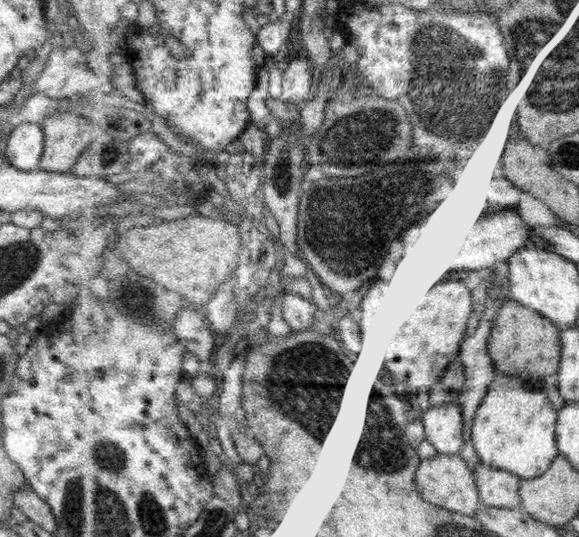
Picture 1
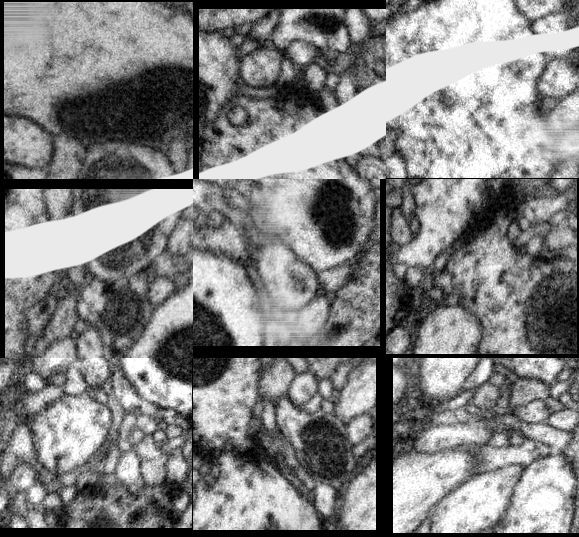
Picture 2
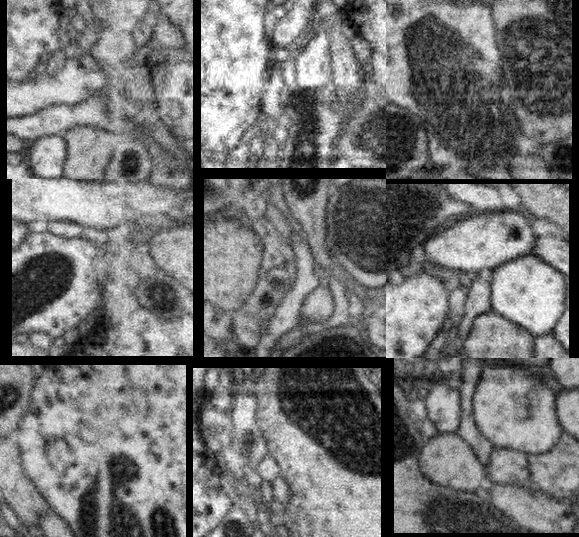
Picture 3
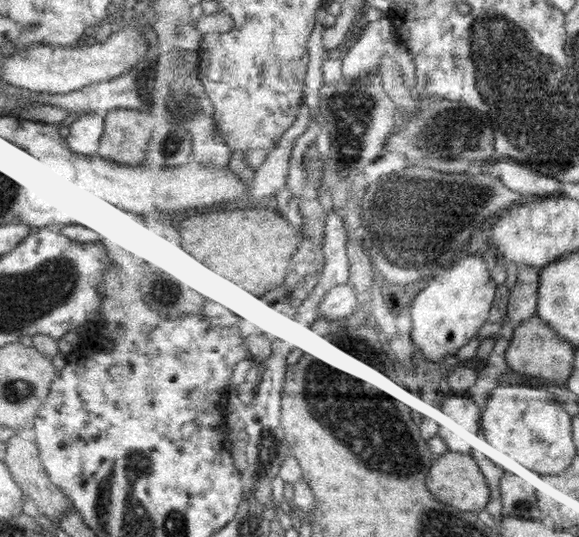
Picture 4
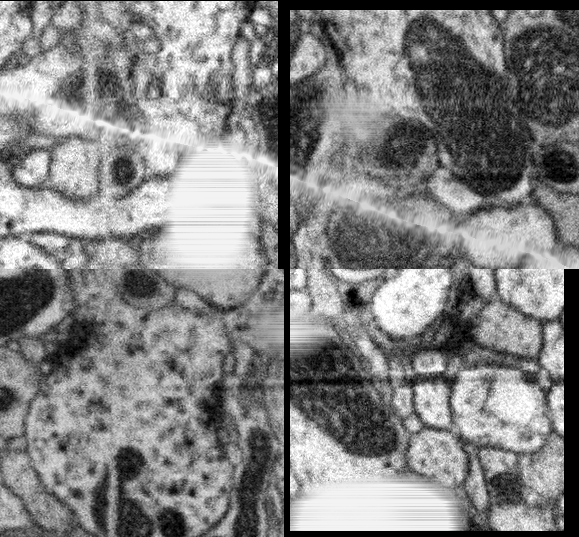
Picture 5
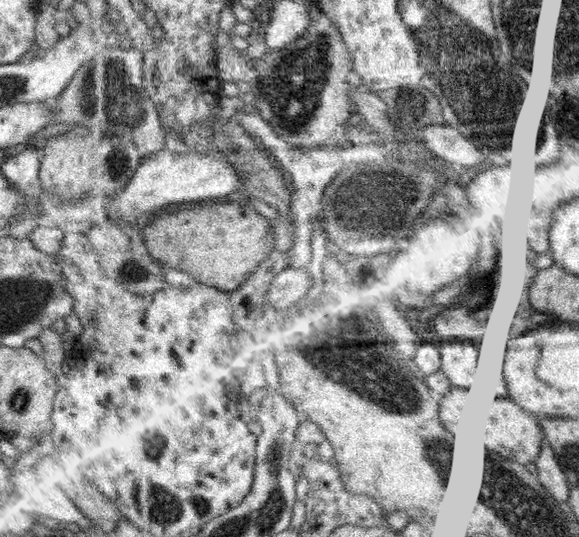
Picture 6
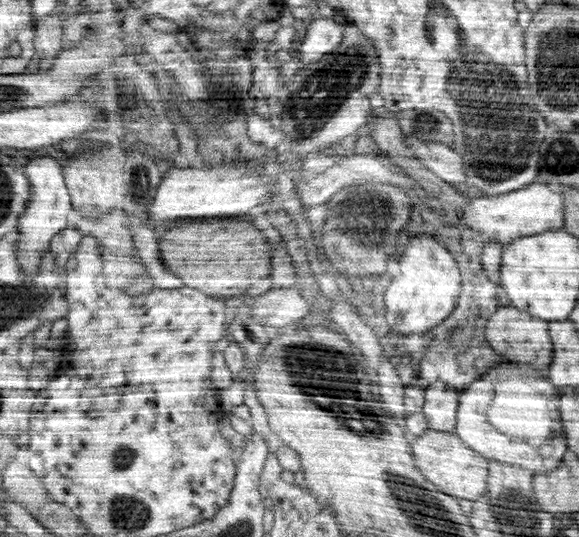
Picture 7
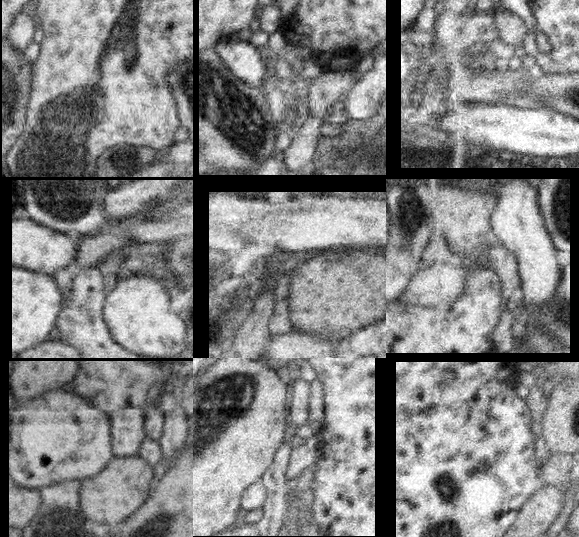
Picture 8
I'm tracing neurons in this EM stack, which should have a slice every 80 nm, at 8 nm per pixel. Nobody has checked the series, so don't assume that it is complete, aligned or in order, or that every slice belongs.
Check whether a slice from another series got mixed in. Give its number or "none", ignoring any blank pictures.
2

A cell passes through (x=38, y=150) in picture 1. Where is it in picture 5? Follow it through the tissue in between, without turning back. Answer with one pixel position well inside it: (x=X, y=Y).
(x=33, y=172)

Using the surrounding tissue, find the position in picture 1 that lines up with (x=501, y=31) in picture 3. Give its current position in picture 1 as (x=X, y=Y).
(x=509, y=31)

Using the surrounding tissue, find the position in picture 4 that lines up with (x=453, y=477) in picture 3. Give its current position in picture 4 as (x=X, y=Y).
(x=458, y=499)

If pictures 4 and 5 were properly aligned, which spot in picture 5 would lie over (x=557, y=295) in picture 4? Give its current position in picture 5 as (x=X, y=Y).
(x=513, y=282)

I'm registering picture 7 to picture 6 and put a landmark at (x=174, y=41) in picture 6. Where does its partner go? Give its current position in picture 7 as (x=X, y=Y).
(x=202, y=57)

